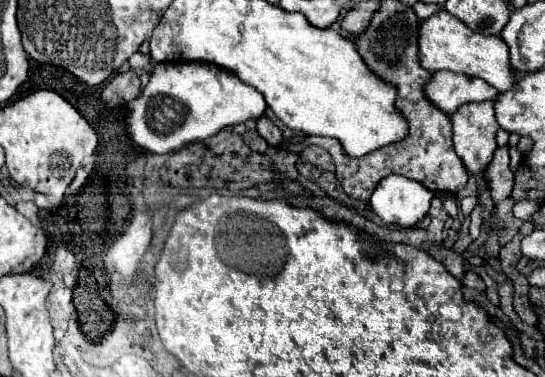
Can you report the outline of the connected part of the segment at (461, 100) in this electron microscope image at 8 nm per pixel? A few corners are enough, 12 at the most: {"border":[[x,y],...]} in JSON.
{"border":[[436,71],[426,97],[446,113],[498,95],[484,79]]}

